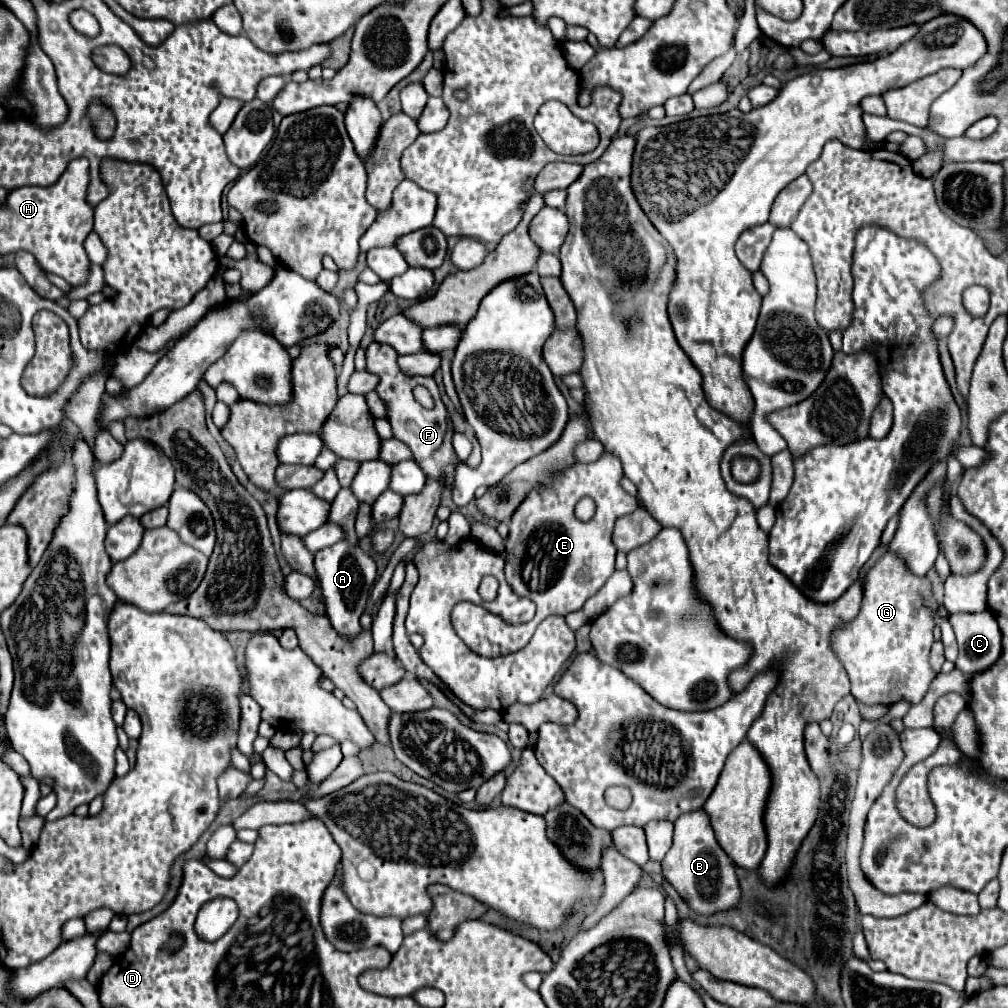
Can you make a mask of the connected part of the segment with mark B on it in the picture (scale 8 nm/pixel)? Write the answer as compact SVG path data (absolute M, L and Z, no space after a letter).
M695 810L675 820L673 846L665 854L661 868L663 876L675 888L675 892L689 904L693 912L701 916L733 910L741 902L741 886L735 874L735 866L717 844L709 826L709 816L703 810Z

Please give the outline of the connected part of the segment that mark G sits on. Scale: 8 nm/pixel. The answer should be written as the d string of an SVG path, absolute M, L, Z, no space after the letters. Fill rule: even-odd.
M887 552L867 572L863 588L865 588L865 596L863 596L861 612L851 622L839 624L829 638L833 652L841 660L851 680L851 694L867 706L877 706L877 704L893 706L903 700L909 704L917 704L925 696L931 680L937 676L937 672L929 664L929 650L933 644L933 626L935 626L929 610L937 608L935 600L931 598L929 580L913 576L905 568L905 564L897 560L897 556Z

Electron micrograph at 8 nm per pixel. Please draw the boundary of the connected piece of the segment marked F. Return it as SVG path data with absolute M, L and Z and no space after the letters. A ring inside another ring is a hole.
M371 344L365 352L367 358L367 366L365 370L379 376L379 384L375 388L375 392L379 394L379 398L385 402L387 408L387 420L391 424L393 430L393 438L405 442L413 454L413 460L417 460L417 464L421 464L421 468L425 468L425 474L431 478L447 478L447 488L451 488L453 484L453 472L455 472L455 464L457 464L457 454L451 446L451 436L453 436L453 424L449 420L449 414L445 410L445 404L441 402L437 384L433 378L423 378L423 376L415 376L409 378L405 374L401 374L401 370L397 368L397 352L393 352L393 348L385 346L385 344ZM415 386L425 386L431 396L435 406L423 408L415 396L413 396L413 388Z

